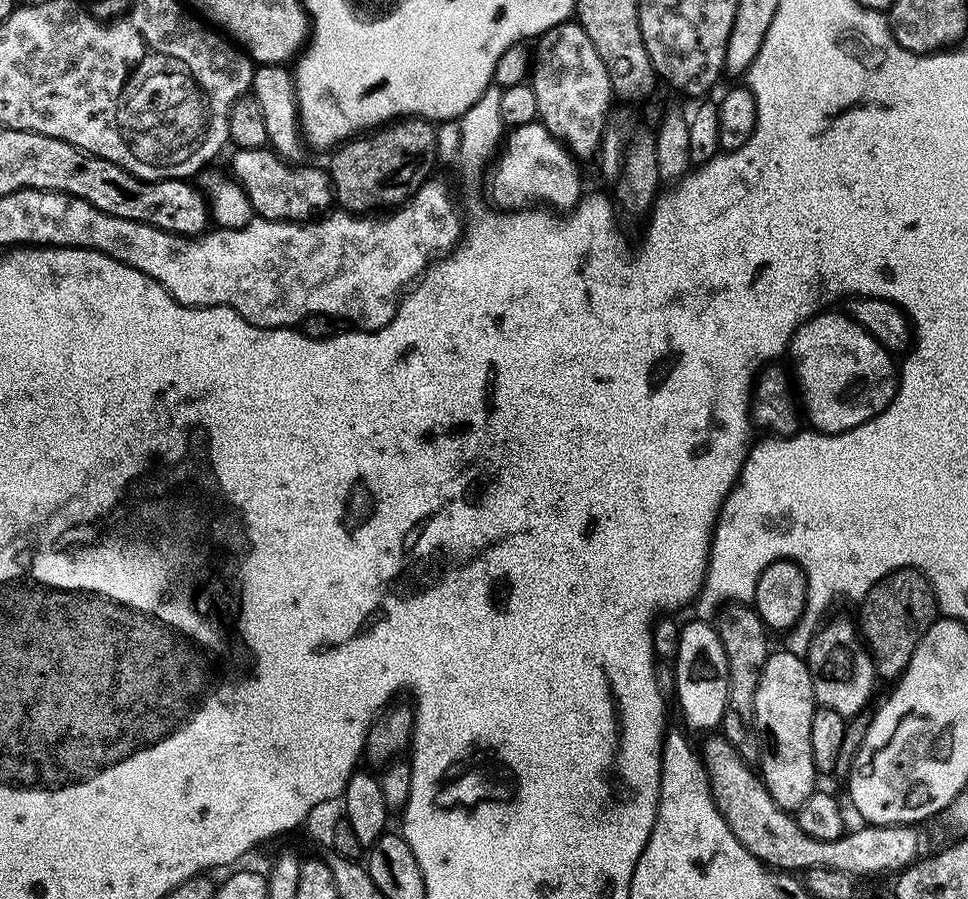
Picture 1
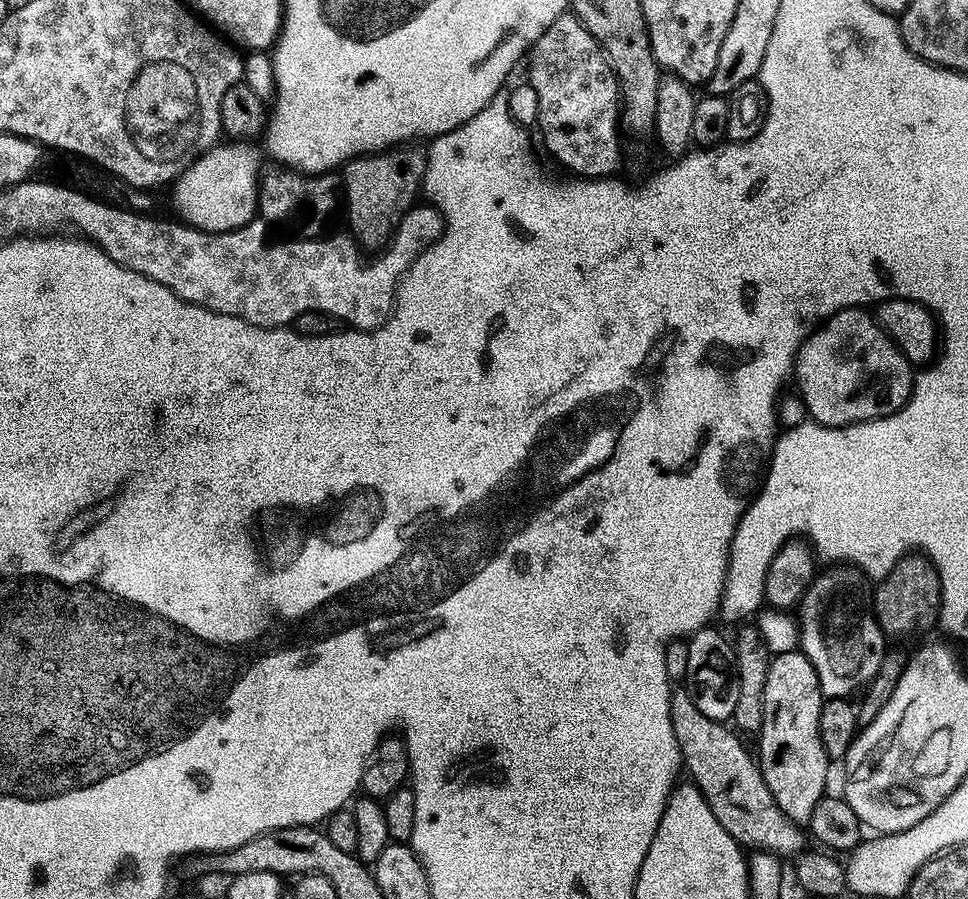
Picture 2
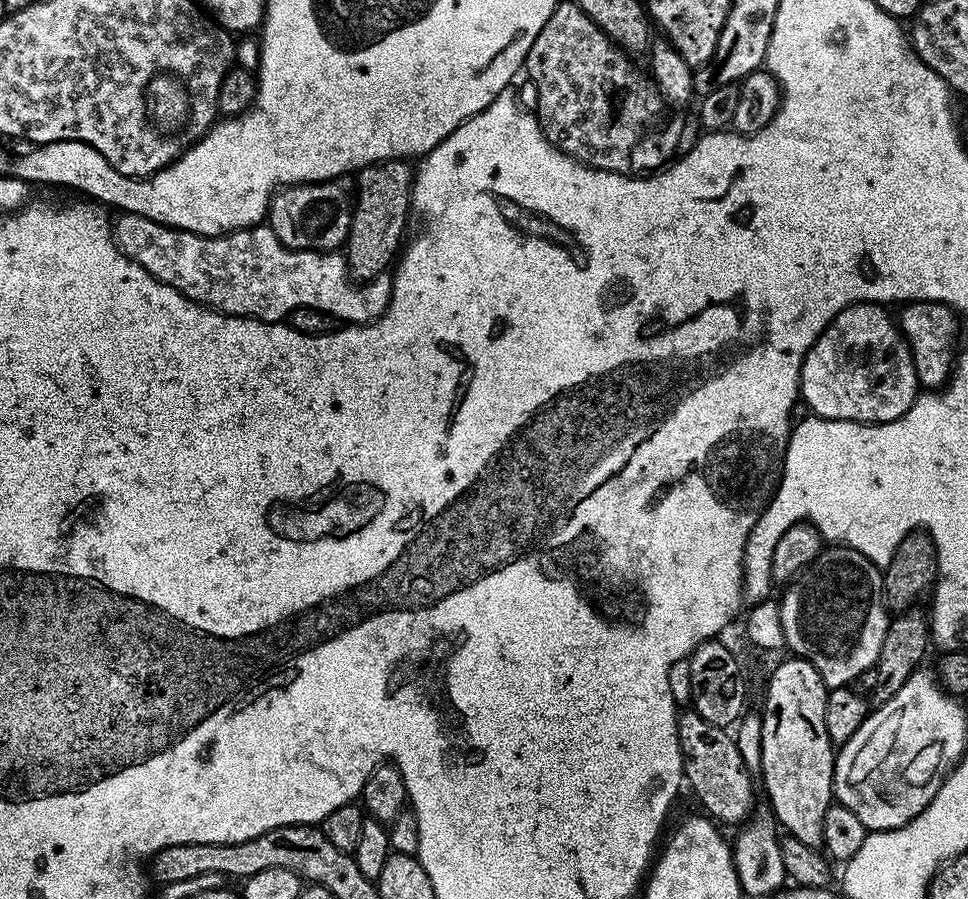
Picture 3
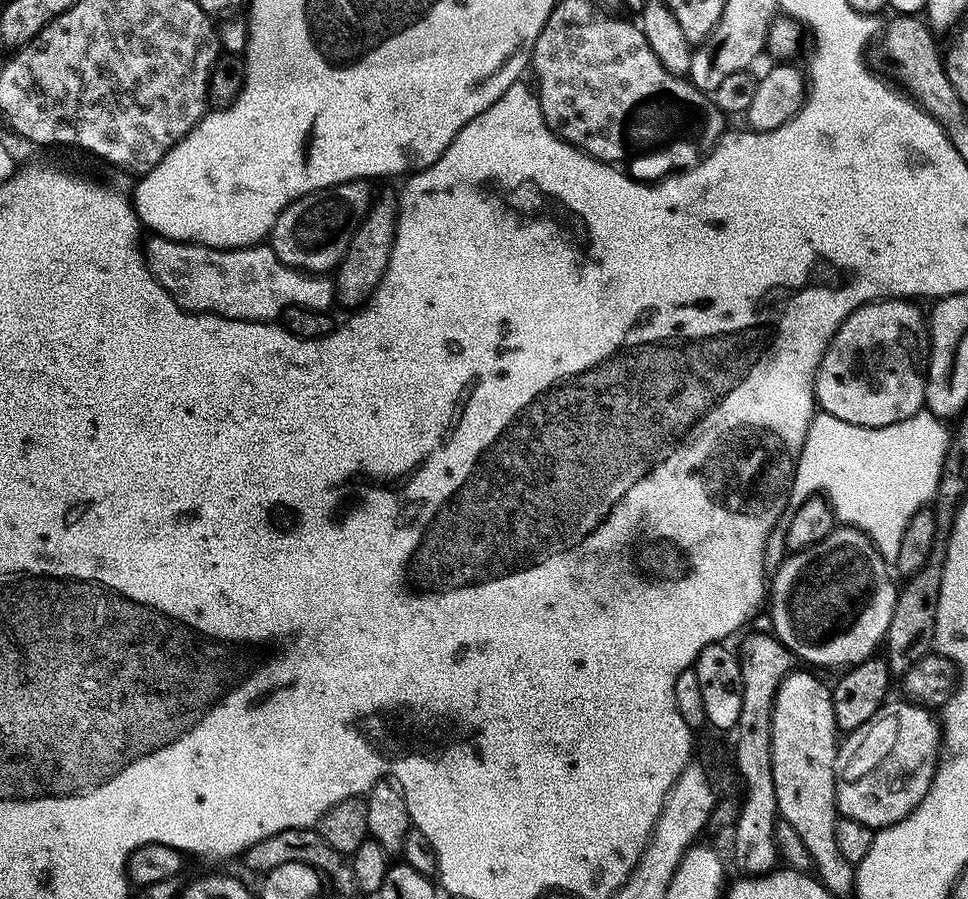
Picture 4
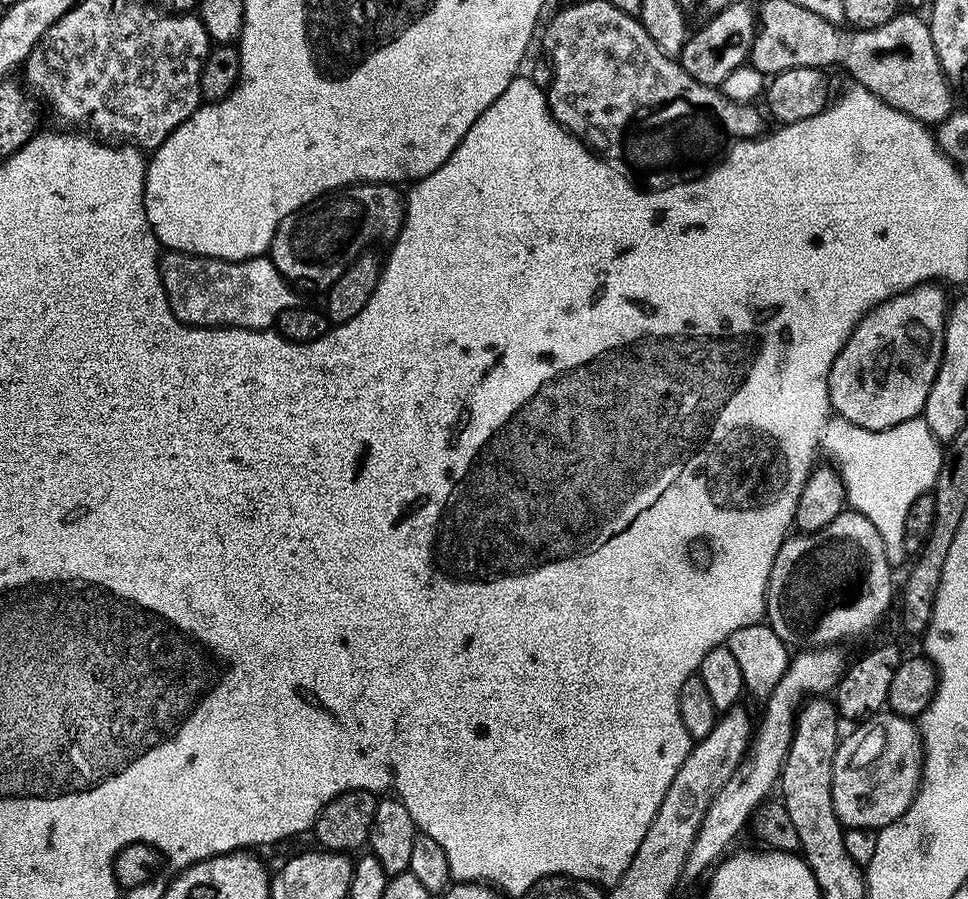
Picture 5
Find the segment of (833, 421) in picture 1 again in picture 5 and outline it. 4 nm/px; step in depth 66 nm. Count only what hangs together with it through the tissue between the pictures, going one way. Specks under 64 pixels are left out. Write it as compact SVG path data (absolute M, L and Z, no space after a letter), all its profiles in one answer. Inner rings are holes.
M929 282L919 284L916 288L911 288L908 292L899 292L897 296L892 296L889 300L883 302L876 308L871 308L864 317L858 321L856 328L848 336L848 341L842 346L842 350L834 358L834 362L830 366L830 374L828 375L828 402L831 411L835 413L841 420L848 420L854 426L865 428L866 430L886 430L898 426L907 420L917 419L924 411L924 403L926 402L926 394L930 394L930 386L934 382L934 378L938 374L938 366L940 359L944 353L944 322L948 319L948 309L950 307L949 297L944 297L944 292L939 283Z

